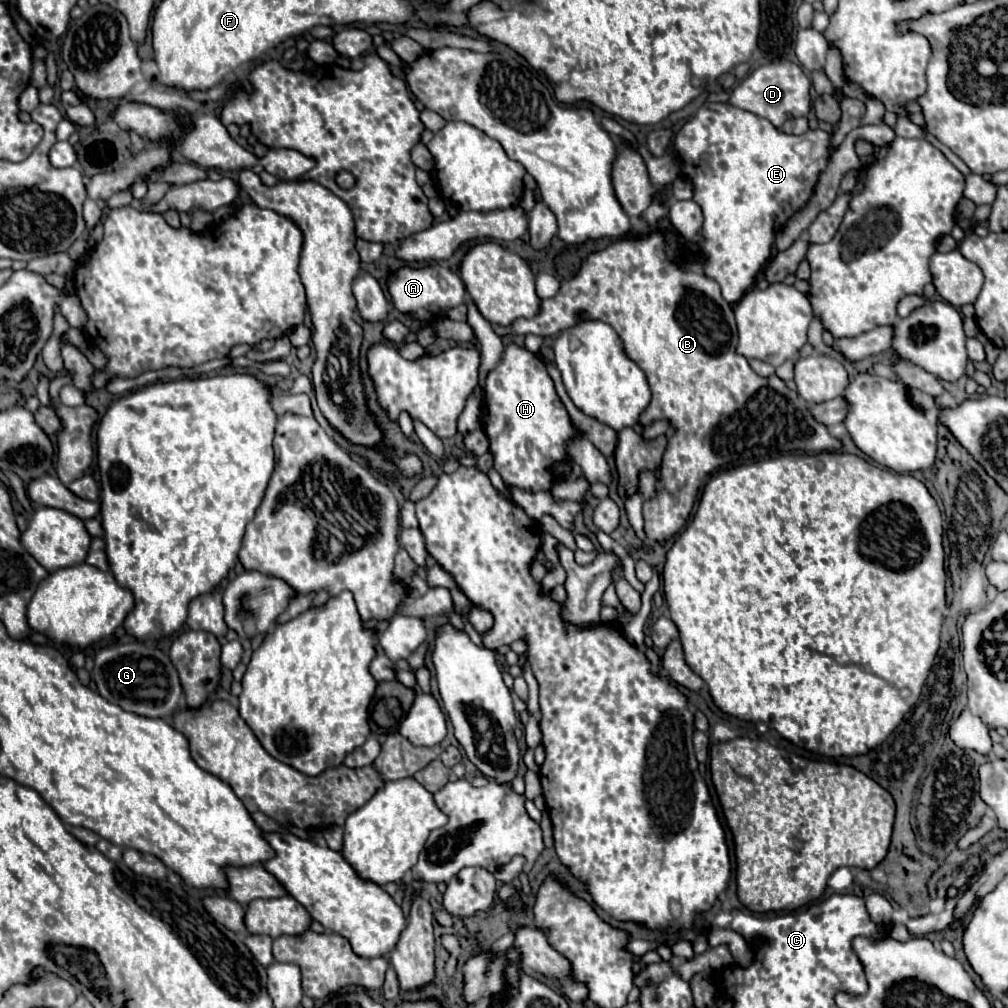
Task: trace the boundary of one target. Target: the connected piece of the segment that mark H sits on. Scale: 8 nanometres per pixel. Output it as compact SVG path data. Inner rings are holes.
M509 344L499 366L487 376L483 402L483 430L489 438L493 468L501 474L505 486L527 492L549 490L555 482L551 466L555 462L567 462L567 442L577 430L559 400L543 362L529 350Z

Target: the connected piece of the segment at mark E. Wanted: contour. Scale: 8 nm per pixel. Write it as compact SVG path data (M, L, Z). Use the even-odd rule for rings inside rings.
M705 102L705 104L697 110L697 114L695 114L693 118L689 118L689 120L683 124L683 128L679 130L679 134L675 136L675 148L677 148L677 152L679 152L679 156L681 156L681 162L683 162L683 174L689 176L689 180L691 180L693 186L695 186L695 196L693 196L693 200L701 206L703 216L705 216L705 222L703 222L703 240L705 240L705 242L701 244L701 248L703 248L701 252L705 254L705 274L707 274L709 278L713 278L713 280L721 286L723 298L725 298L729 304L735 304L735 302L753 286L757 274L759 274L761 268L765 266L765 260L769 260L771 250L773 250L773 242L775 242L775 230L779 230L797 210L801 210L801 208L809 202L809 198L811 198L811 194L813 194L813 188L815 188L815 184L817 184L817 178L819 178L819 174L825 170L827 160L829 160L829 156L831 156L831 136L829 136L827 132L823 132L823 130L809 130L809 132L805 132L805 134L801 134L801 136L789 136L789 134L781 132L779 128L775 128L773 124L769 124L769 120L759 118L759 116L755 116L755 114L751 114L751 112L745 112L745 110L733 108L733 106L729 106L729 104L721 104L721 102Z

